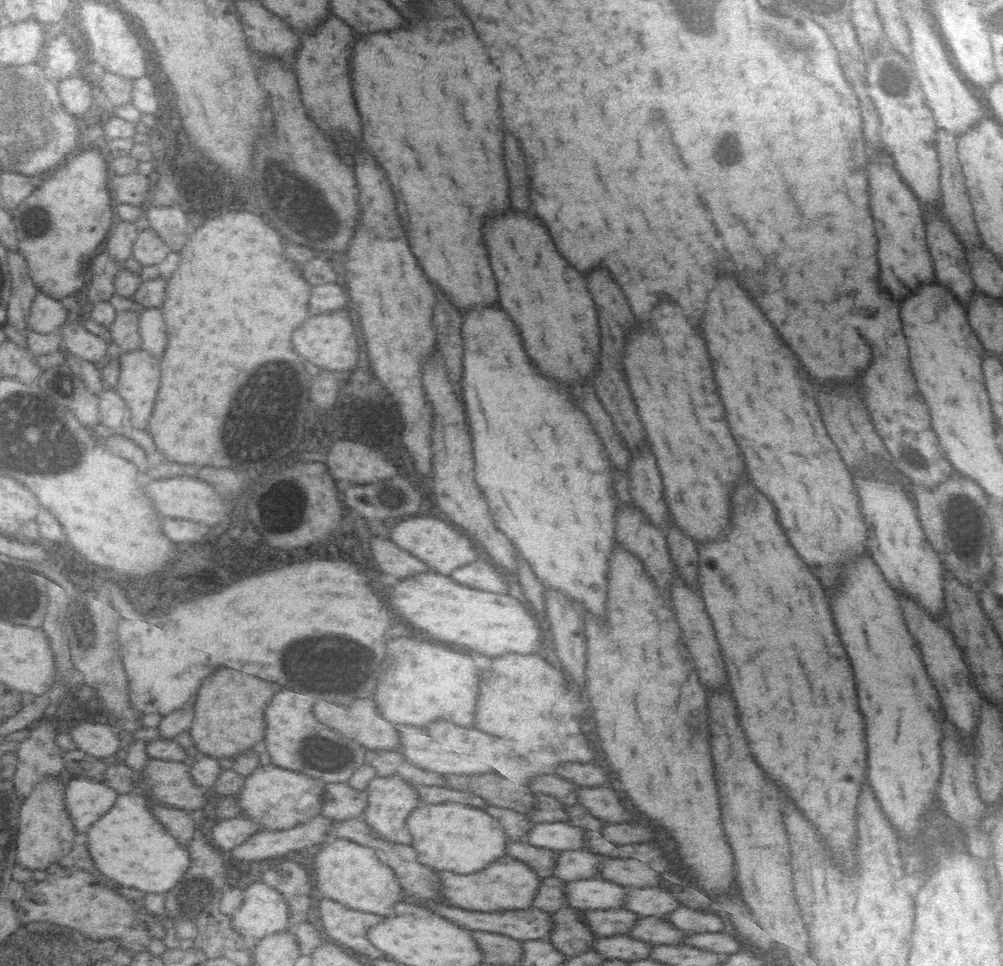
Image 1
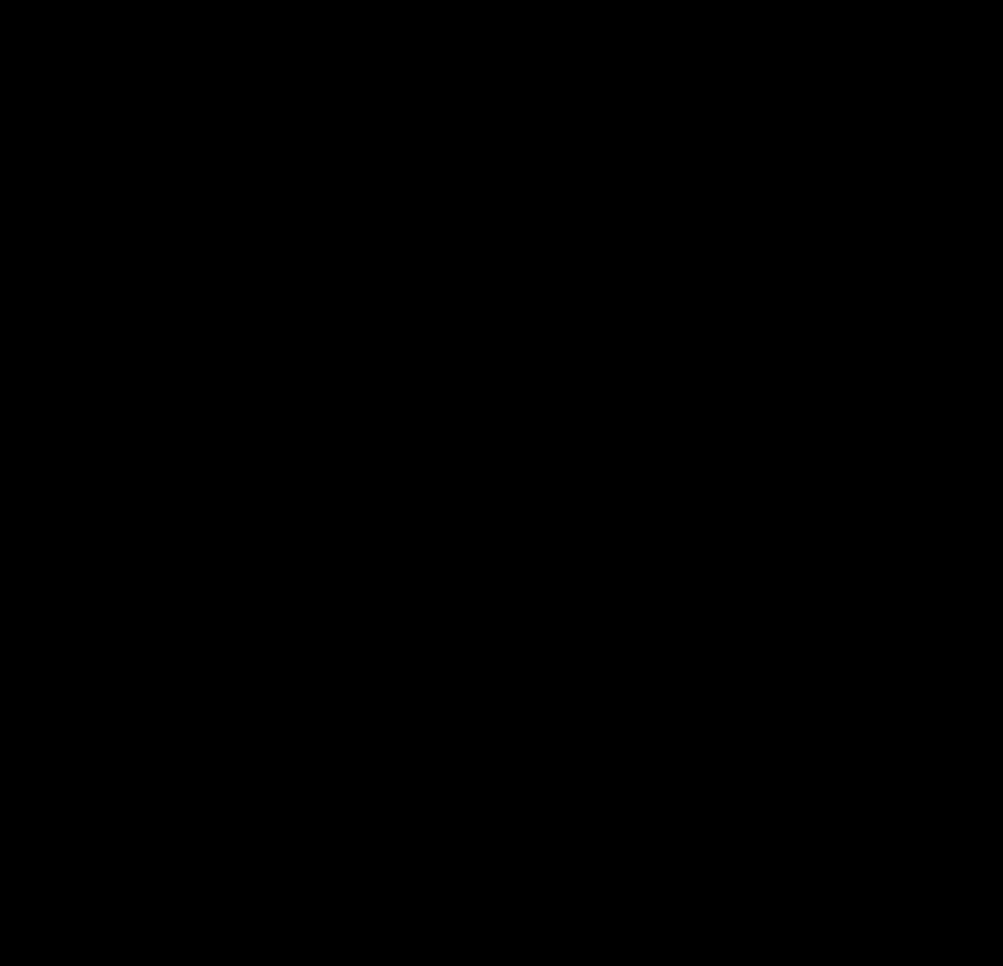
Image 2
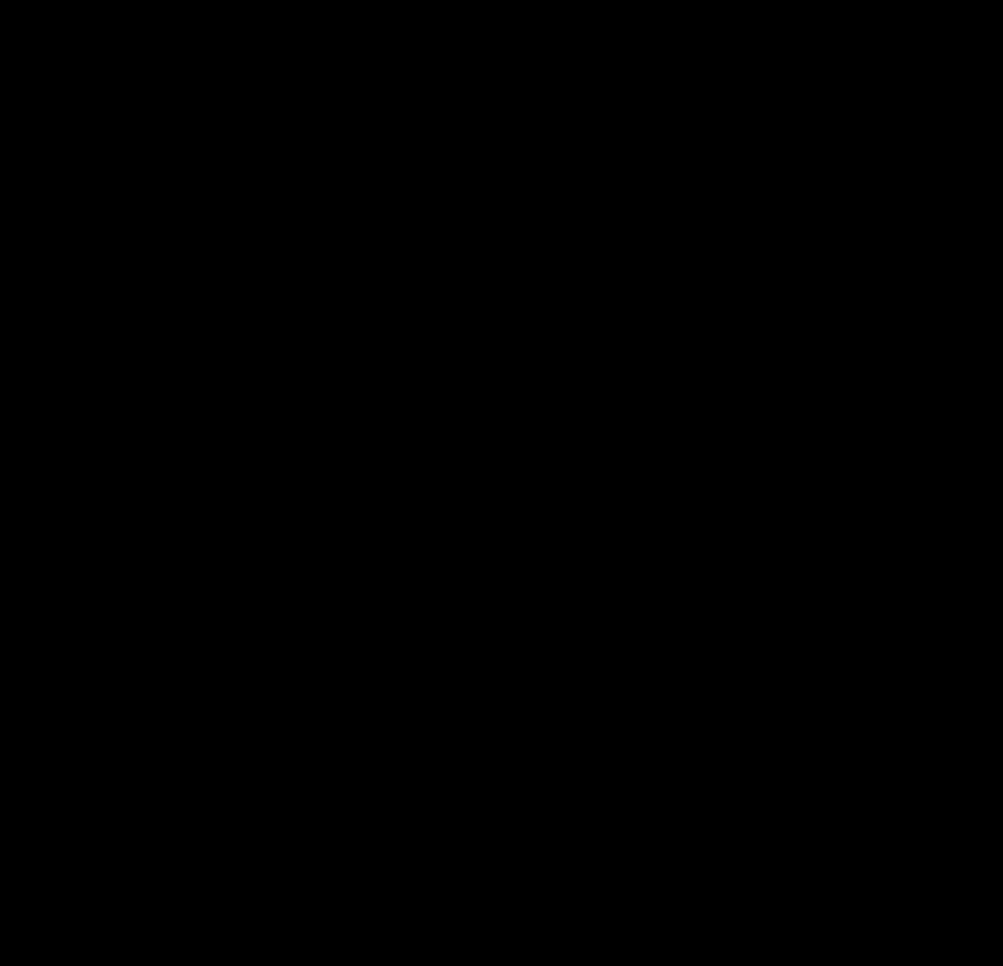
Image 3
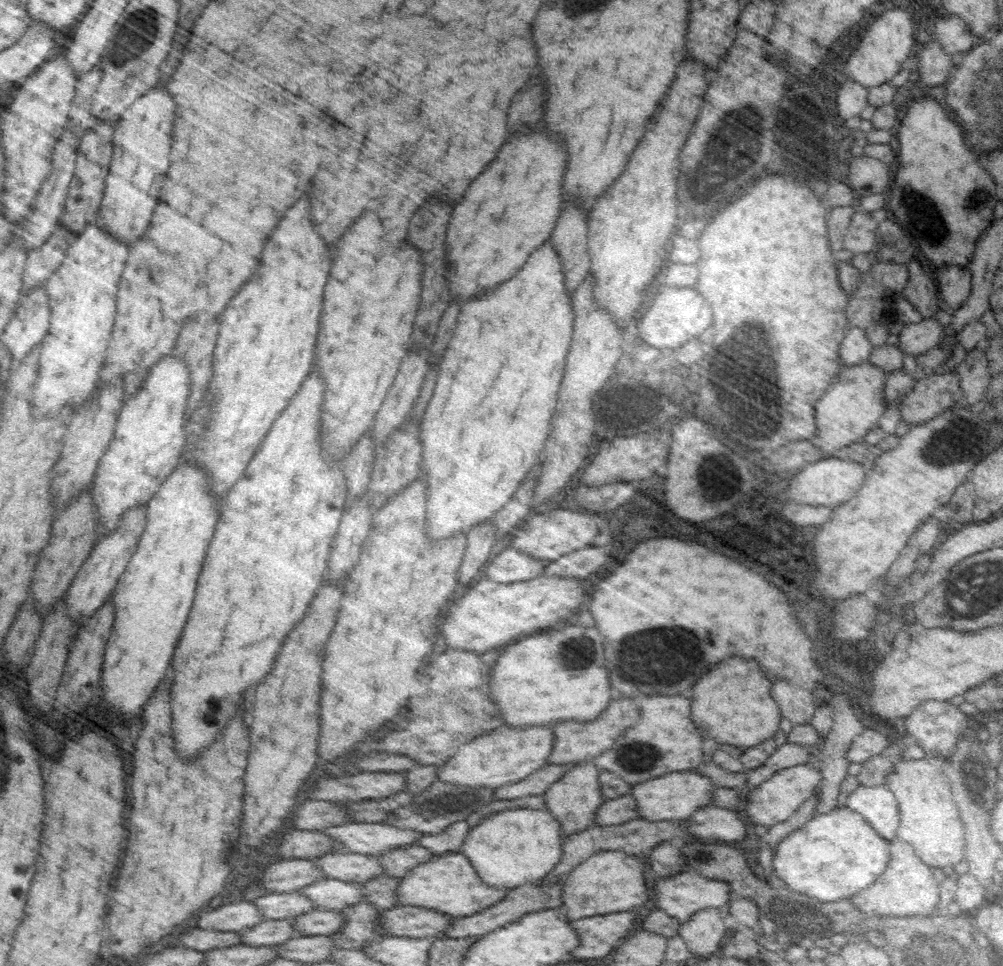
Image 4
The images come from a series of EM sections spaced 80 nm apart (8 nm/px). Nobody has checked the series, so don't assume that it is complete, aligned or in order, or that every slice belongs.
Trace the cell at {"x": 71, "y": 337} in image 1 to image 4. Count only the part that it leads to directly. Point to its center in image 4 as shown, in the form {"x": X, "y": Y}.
{"x": 917, "y": 339}

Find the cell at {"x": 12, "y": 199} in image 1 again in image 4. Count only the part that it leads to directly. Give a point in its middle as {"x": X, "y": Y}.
{"x": 1002, "y": 164}

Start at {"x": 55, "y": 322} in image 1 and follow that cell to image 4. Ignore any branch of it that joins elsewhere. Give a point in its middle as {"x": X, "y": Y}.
{"x": 955, "y": 283}

